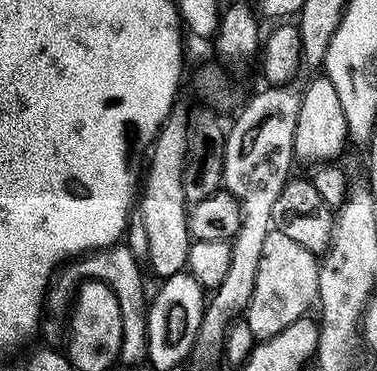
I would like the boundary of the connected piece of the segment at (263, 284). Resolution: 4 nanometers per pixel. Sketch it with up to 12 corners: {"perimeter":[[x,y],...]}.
{"perimeter":[[268,233],[247,309],[258,341],[318,299],[318,257]]}

